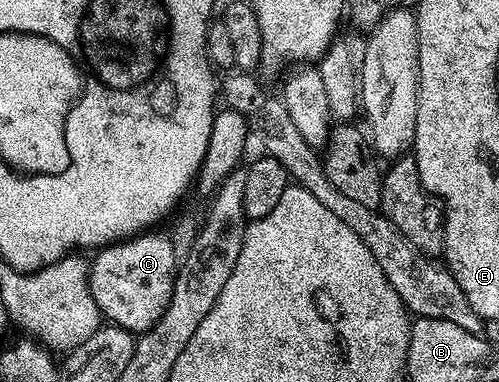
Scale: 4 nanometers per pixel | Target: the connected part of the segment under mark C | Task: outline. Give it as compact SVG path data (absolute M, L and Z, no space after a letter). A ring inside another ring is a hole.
M151 229L146 233L132 235L130 239L121 239L118 243L108 243L96 254L99 256L95 260L90 260L87 272L89 289L93 293L93 301L97 301L97 309L108 324L132 333L142 333L157 325L157 321L165 313L173 297L177 260L170 238L166 234L158 235L157 232L158 230Z

